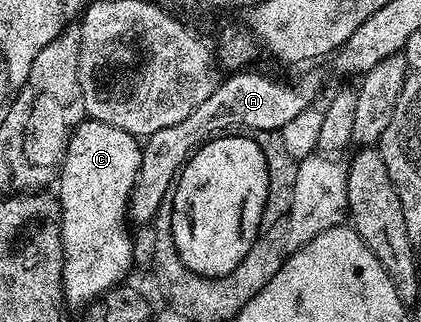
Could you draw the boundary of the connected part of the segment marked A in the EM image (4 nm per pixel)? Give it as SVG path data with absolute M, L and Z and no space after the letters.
M235 71L227 75L224 81L222 78L209 99L193 107L193 111L189 111L181 123L173 123L173 127L161 127L161 131L142 142L141 167L131 192L131 202L127 204L130 220L136 226L147 227L152 224L157 207L161 207L161 203L168 200L172 192L181 168L181 159L198 149L204 141L228 131L280 131L296 115L316 104L319 77L315 73L307 73L296 81L270 81L263 73L247 72L251 71Z

